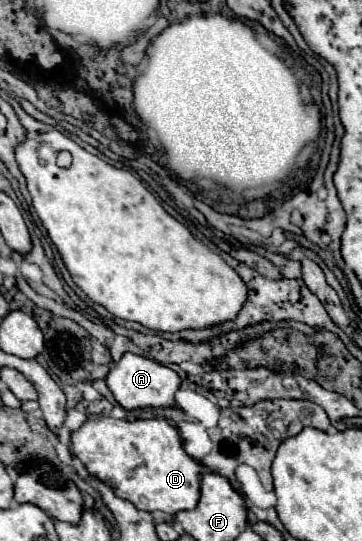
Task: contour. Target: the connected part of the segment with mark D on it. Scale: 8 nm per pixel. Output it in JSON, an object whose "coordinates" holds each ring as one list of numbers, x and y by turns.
{"coordinates":[[104,416,100,420,86,420,82,428,72,432,70,442,86,472,108,484,118,498,132,502,138,510,178,514,198,504,200,480,206,466,184,450,178,428,164,418,130,422]]}

